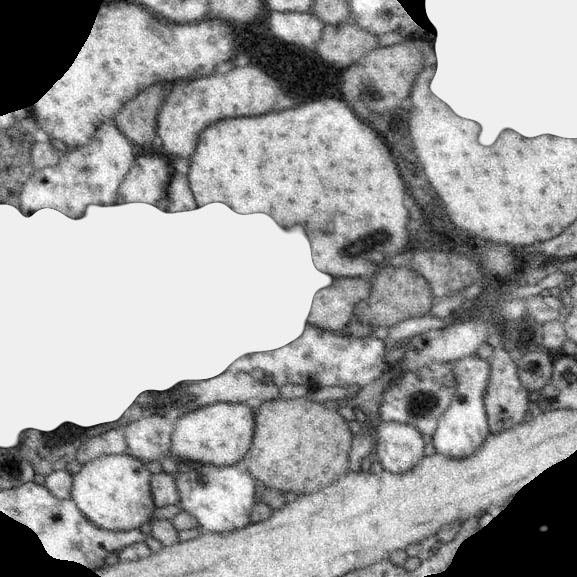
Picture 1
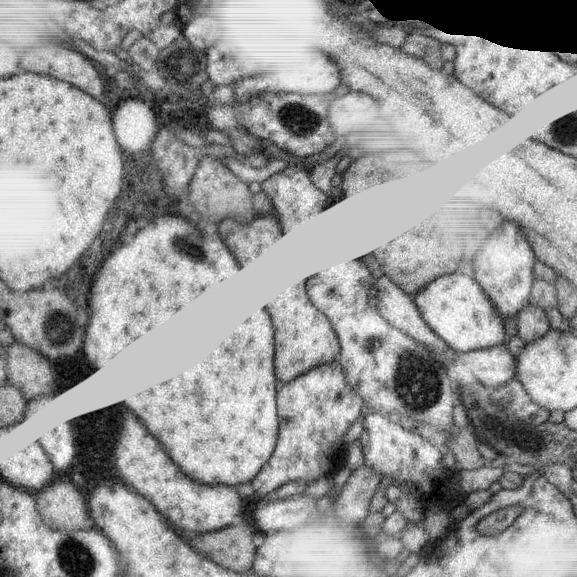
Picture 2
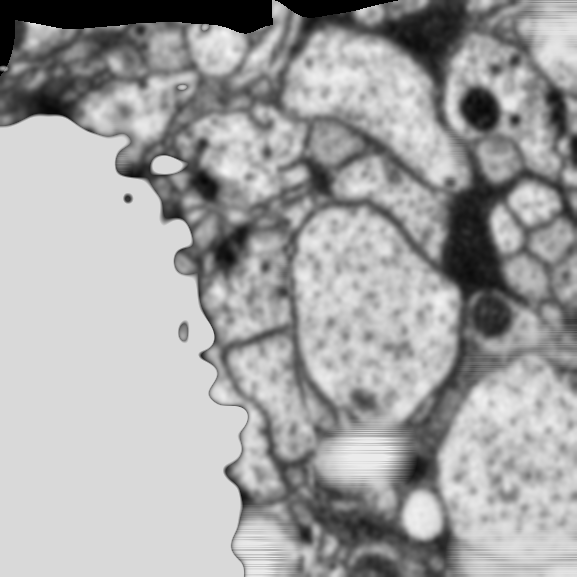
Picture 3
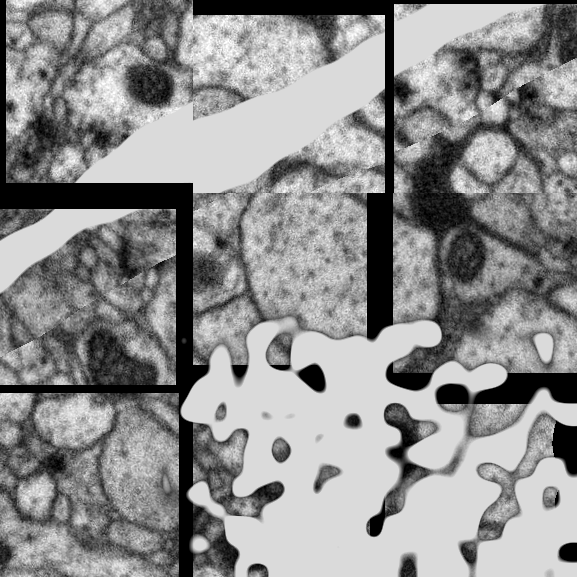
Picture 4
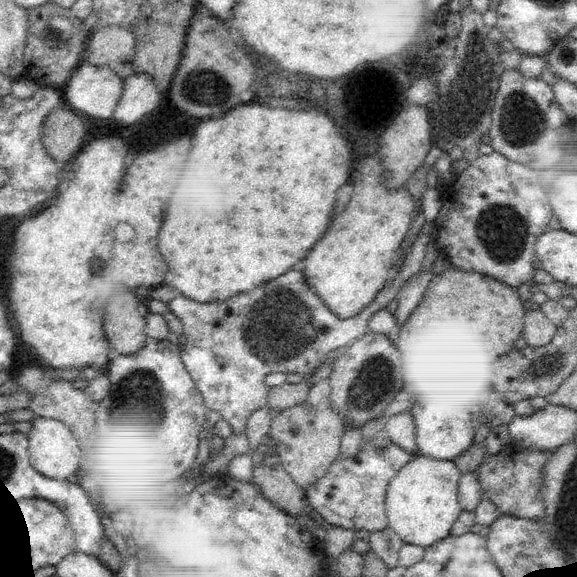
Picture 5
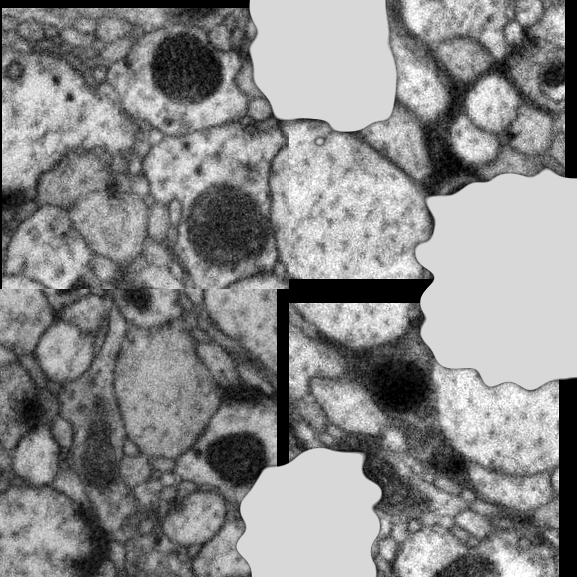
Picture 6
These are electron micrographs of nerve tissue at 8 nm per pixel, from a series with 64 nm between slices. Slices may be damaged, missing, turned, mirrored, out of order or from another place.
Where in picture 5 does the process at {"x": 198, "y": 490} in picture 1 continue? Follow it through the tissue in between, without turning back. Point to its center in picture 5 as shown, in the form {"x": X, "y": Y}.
{"x": 549, "y": 430}

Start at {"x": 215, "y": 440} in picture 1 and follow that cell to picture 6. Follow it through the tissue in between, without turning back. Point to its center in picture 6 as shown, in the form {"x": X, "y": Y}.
{"x": 64, "y": 351}

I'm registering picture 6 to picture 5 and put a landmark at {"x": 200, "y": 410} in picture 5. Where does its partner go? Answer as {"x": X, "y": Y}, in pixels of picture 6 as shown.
{"x": 167, "y": 128}

